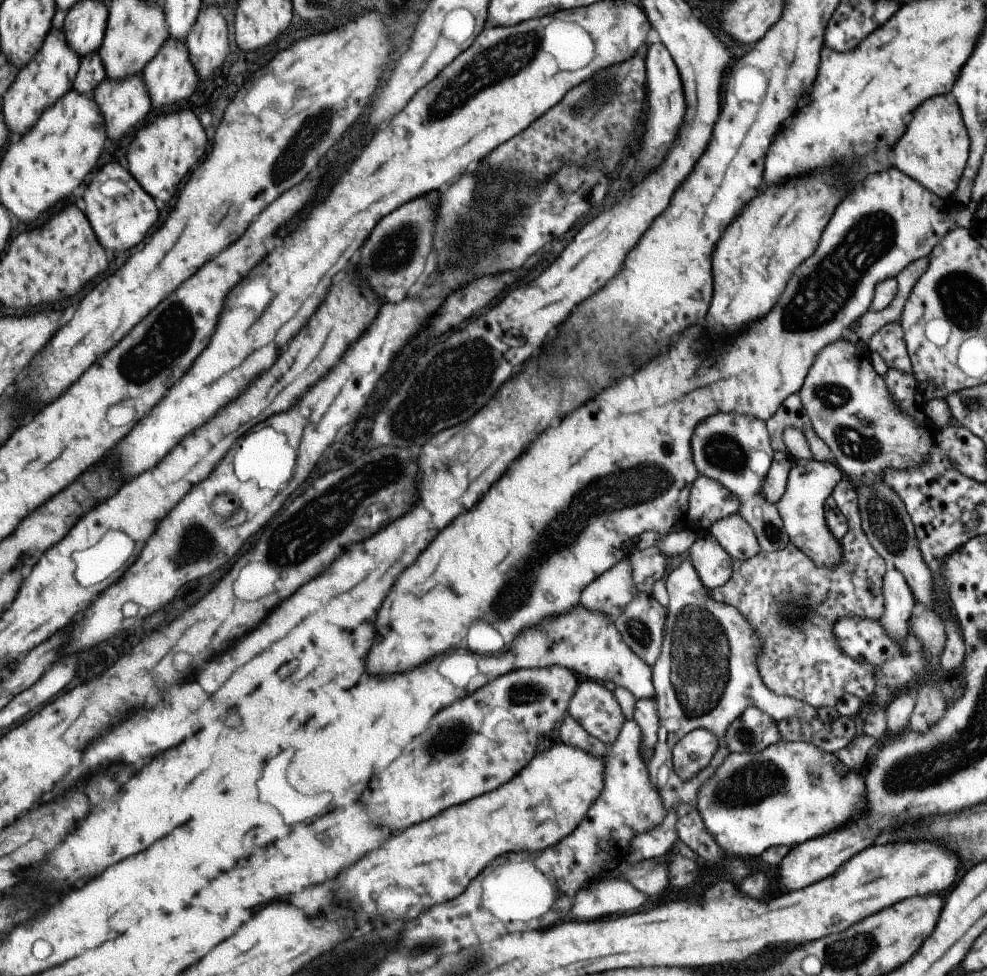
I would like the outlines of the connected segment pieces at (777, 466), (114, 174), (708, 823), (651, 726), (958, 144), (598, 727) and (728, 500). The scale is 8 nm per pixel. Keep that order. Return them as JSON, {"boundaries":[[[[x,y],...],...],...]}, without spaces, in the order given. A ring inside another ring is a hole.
{"boundaries":[[[[776,449],[772,454],[769,470],[760,488],[767,503],[775,504],[784,493],[789,466],[791,466],[790,460],[791,456],[784,450]]],[[[108,163],[102,166],[95,179],[89,182],[89,186],[85,188],[83,196],[81,196],[83,204],[85,204],[85,218],[87,222],[91,224],[91,230],[97,238],[97,242],[105,248],[105,250],[111,250],[111,252],[123,252],[123,250],[129,250],[133,248],[135,244],[141,242],[141,238],[147,236],[147,232],[155,226],[157,222],[157,208],[153,204],[153,200],[139,188],[139,184],[135,182],[133,176],[131,176],[127,167],[119,165],[117,163]],[[113,179],[120,181],[127,188],[129,188],[129,194],[117,195],[116,197],[105,198],[101,196],[101,192],[97,190],[99,181]]],[[[783,742],[771,744],[761,752],[729,753],[721,766],[699,786],[696,810],[705,830],[713,836],[715,844],[726,856],[759,856],[767,848],[803,844],[811,838],[825,836],[853,818],[863,814],[865,786],[861,772],[849,770],[836,757],[808,742]]],[[[655,698],[636,700],[633,708],[633,720],[640,730],[641,754],[643,754],[640,758],[646,764],[653,752],[656,732],[659,730]]],[[[933,96],[921,102],[911,112],[911,120],[893,148],[893,166],[929,192],[933,192],[937,198],[950,202],[965,168],[968,144],[969,139],[959,108],[945,96]]],[[[580,679],[568,702],[566,715],[606,746],[617,738],[624,721],[613,693],[603,683],[589,679]]],[[[697,475],[688,496],[688,516],[691,527],[700,534],[707,534],[709,526],[725,516],[735,514],[739,508],[737,496],[733,496],[719,482]]]]}

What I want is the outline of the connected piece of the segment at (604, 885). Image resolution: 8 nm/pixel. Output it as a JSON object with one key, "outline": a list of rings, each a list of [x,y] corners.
{"outline":[[[607,877],[587,885],[573,896],[571,914],[577,920],[595,920],[595,918],[609,916],[607,912],[631,912],[631,910],[637,910],[643,902],[645,902],[645,896],[641,892],[637,892],[627,880]]]}

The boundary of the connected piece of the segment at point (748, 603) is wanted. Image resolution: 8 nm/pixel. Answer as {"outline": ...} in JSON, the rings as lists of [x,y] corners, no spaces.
{"outline":[[[842,476],[830,497],[846,518],[846,533],[838,539],[841,560],[833,568],[817,568],[788,542],[781,550],[760,550],[747,560],[732,559],[729,580],[709,591],[713,600],[735,607],[751,624],[761,646],[757,672],[765,688],[778,697],[792,697],[814,709],[833,707],[843,695],[857,696],[865,702],[873,692],[873,666],[845,656],[831,628],[841,616],[867,620],[878,617],[878,579],[888,567],[861,530],[852,482]]]}

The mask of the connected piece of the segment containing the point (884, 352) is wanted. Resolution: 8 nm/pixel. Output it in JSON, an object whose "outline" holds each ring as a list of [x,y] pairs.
{"outline":[[[899,320],[884,324],[867,340],[867,351],[877,352],[888,368],[895,368],[903,374],[912,374],[906,346],[903,342],[903,330]]]}

